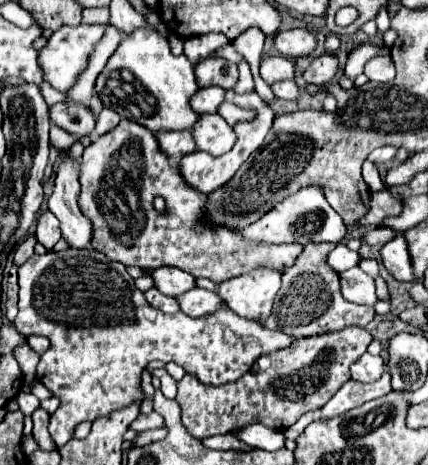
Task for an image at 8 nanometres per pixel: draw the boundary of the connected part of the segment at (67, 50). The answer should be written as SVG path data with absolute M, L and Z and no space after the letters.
M78 24L78 26L62 26L58 28L48 46L44 50L40 50L40 58L38 62L42 62L42 68L46 70L46 82L50 82L56 90L70 90L78 76L88 68L88 60L90 54L94 50L94 46L102 40L106 32L106 24Z

